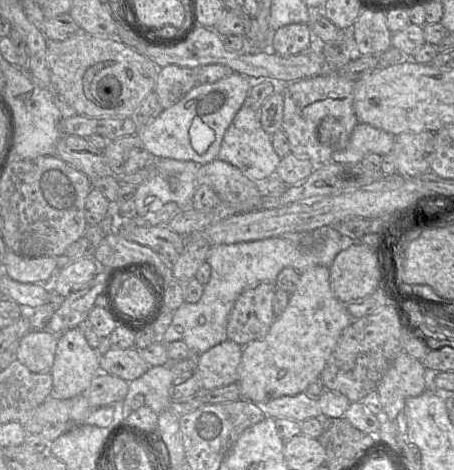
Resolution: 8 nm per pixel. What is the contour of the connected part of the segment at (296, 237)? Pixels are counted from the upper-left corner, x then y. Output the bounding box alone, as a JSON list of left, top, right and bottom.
[163,228,353,355]

